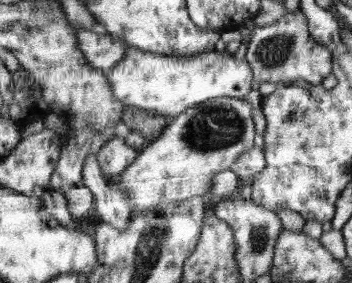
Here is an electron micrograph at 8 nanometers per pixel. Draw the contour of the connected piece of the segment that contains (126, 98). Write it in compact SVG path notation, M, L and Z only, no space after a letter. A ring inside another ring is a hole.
M137 48L127 50L127 57L115 67L106 70L109 76L113 94L124 104L141 107L156 115L165 115L169 119L181 115L191 106L197 106L207 100L218 97L243 98L251 91L251 83L254 81L253 70L247 61L237 61L234 55L228 51L224 53L210 52L190 57L170 57L143 52Z

